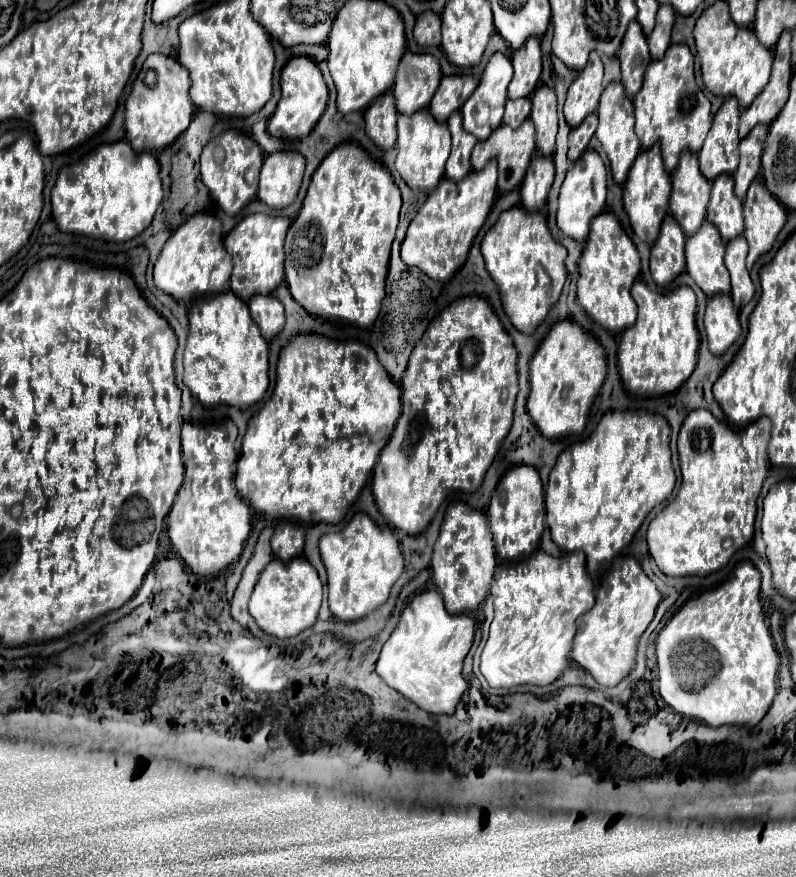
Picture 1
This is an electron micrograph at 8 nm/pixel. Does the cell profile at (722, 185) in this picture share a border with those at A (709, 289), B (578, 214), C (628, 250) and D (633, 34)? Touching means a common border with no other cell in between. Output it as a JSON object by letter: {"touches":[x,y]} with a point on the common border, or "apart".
{"A":{"touches":[717,229]},"B":"apart","C":"apart","D":"apart"}

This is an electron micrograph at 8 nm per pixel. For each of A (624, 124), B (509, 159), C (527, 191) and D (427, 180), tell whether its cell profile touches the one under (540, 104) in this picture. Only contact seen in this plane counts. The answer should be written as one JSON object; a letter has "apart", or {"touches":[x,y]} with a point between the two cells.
{"A":"apart","B":{"touches":[535,134]},"C":{"touches":[544,155]},"D":"apart"}

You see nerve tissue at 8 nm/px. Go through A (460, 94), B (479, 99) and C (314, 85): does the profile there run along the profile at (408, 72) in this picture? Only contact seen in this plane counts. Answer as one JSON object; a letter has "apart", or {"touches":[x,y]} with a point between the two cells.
{"A":{"touches":[435,92]},"B":"apart","C":"apart"}

